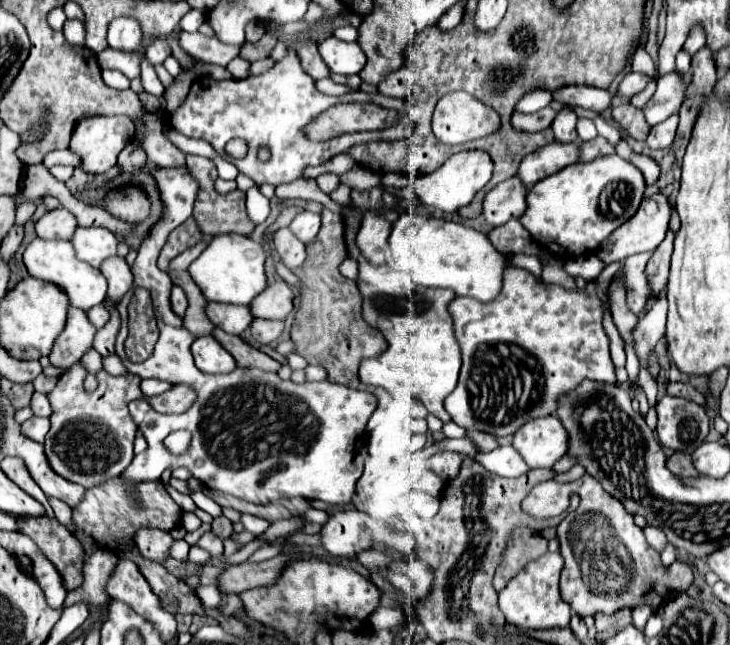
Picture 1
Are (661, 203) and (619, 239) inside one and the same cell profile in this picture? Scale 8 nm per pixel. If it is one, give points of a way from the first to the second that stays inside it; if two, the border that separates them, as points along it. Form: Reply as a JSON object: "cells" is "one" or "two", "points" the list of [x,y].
{"cells":"one","points":[[661,216]]}

